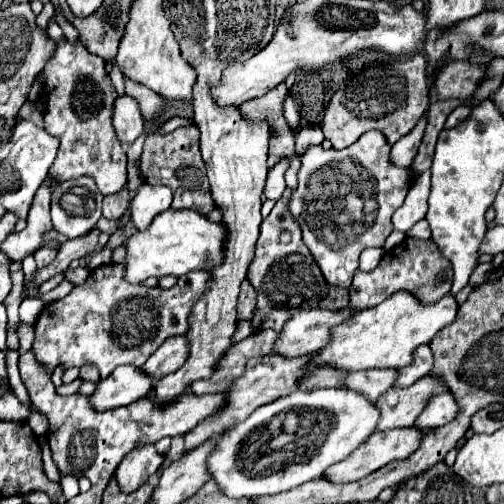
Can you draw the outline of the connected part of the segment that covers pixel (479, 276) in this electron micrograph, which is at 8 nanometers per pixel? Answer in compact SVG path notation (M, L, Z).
M478 264L476 270L474 270L472 276L470 276L470 286L482 284L482 282L488 278L488 274L490 274L490 264Z

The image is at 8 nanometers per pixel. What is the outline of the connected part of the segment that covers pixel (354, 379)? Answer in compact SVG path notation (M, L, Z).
M392 368L350 372L344 378L344 388L362 394L366 400L376 402L380 394L384 394L388 388L392 388L394 380L396 380L396 370L392 370Z

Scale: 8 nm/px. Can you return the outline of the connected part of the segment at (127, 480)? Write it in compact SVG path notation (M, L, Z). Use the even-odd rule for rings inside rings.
M148 444L144 448L134 448L116 470L116 482L120 486L120 492L138 490L142 484L148 482L152 474L158 472L162 462L164 456L160 456L154 446Z

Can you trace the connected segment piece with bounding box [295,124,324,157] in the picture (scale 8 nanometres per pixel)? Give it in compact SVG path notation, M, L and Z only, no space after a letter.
M314 124L304 126L304 128L298 132L298 136L296 136L295 139L296 157L300 157L304 153L304 148L306 148L308 144L320 144L322 140L324 140L324 134L322 134L322 130L320 130L318 126L314 126Z

